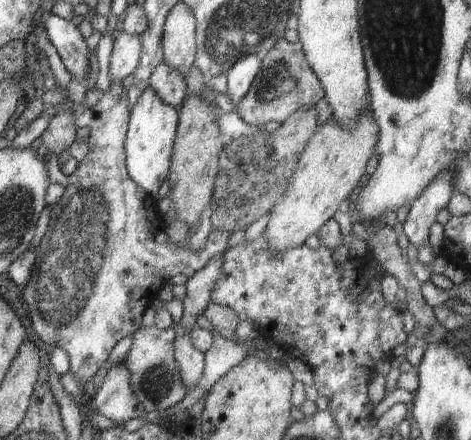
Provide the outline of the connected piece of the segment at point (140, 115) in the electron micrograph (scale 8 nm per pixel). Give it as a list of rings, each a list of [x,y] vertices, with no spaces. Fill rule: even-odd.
[[[148,87],[129,113],[125,138],[125,165],[130,179],[146,194],[155,197],[170,172],[171,156],[178,130],[179,113]]]

